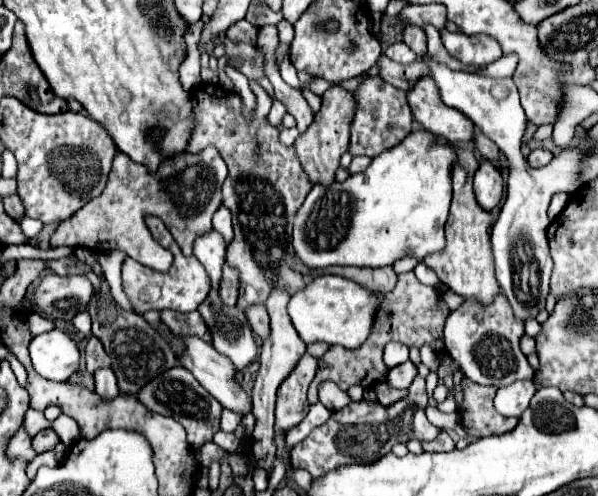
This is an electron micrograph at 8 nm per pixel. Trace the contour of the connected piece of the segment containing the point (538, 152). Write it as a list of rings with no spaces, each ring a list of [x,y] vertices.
[[[535,148],[535,150],[531,150],[531,154],[527,156],[527,160],[529,160],[529,164],[531,164],[533,168],[547,166],[547,164],[551,162],[551,158],[553,158],[553,154],[551,154],[549,150],[543,150],[543,148]]]

